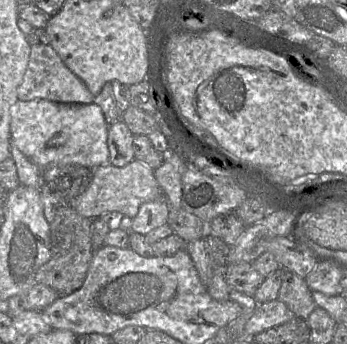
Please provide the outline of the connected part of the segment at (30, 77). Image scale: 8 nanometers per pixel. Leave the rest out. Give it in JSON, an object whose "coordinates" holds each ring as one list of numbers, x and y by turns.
{"coordinates":[[31,45,28,65,17,90,18,100,44,99,63,104,91,104,95,96,61,60,49,45]]}

